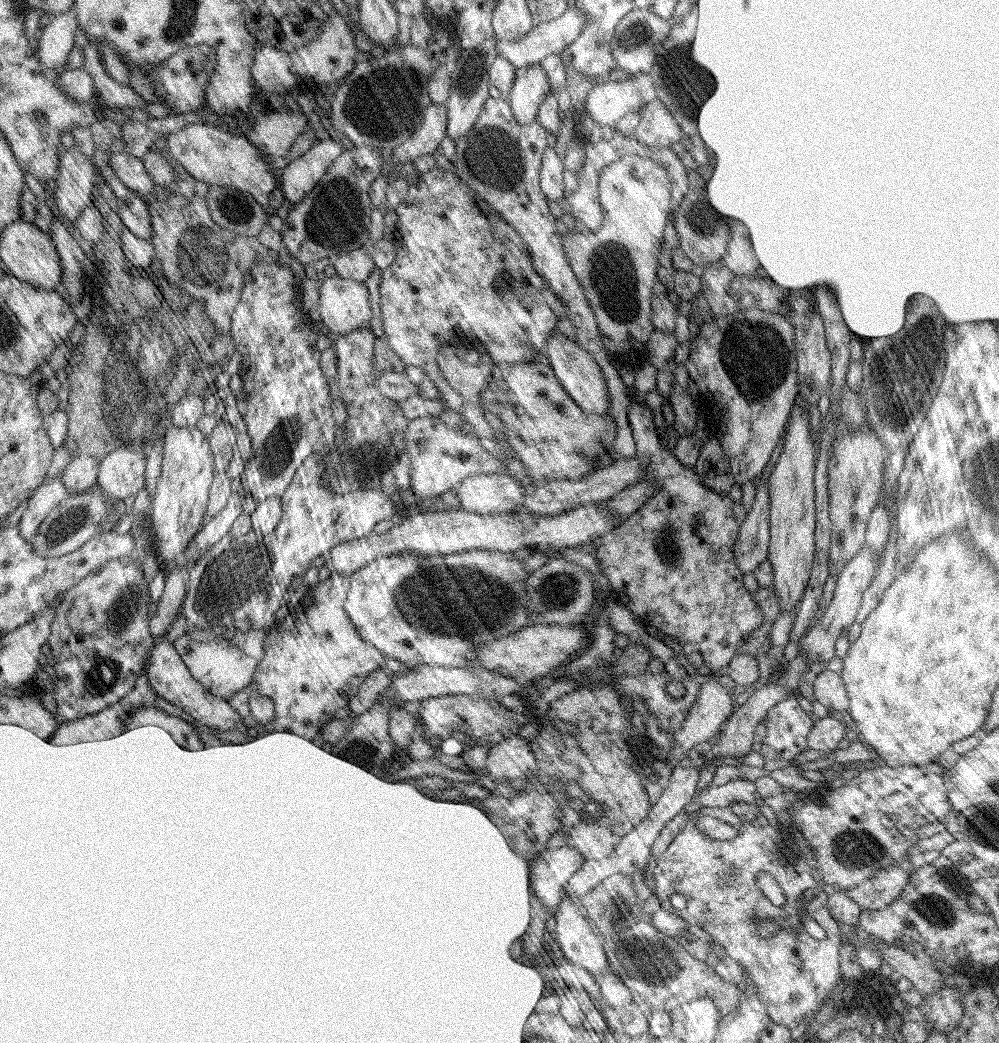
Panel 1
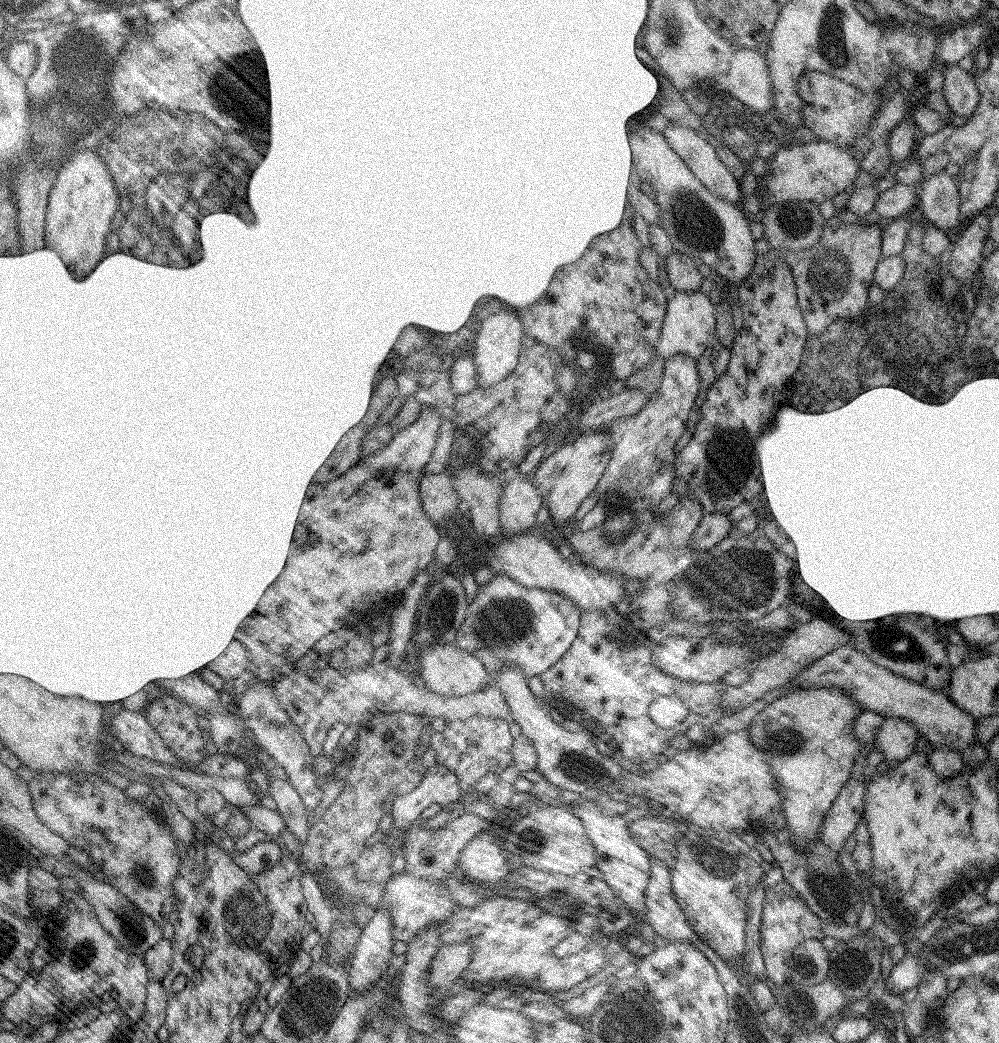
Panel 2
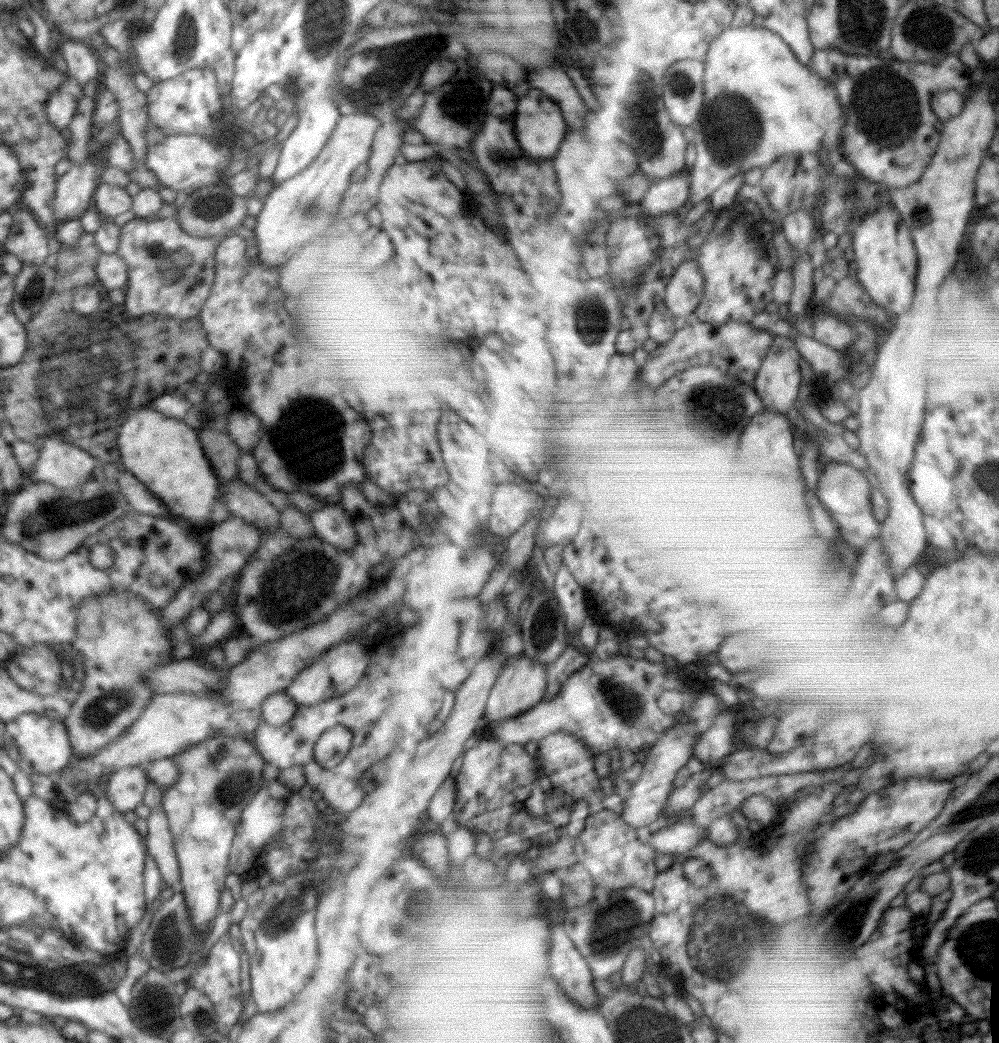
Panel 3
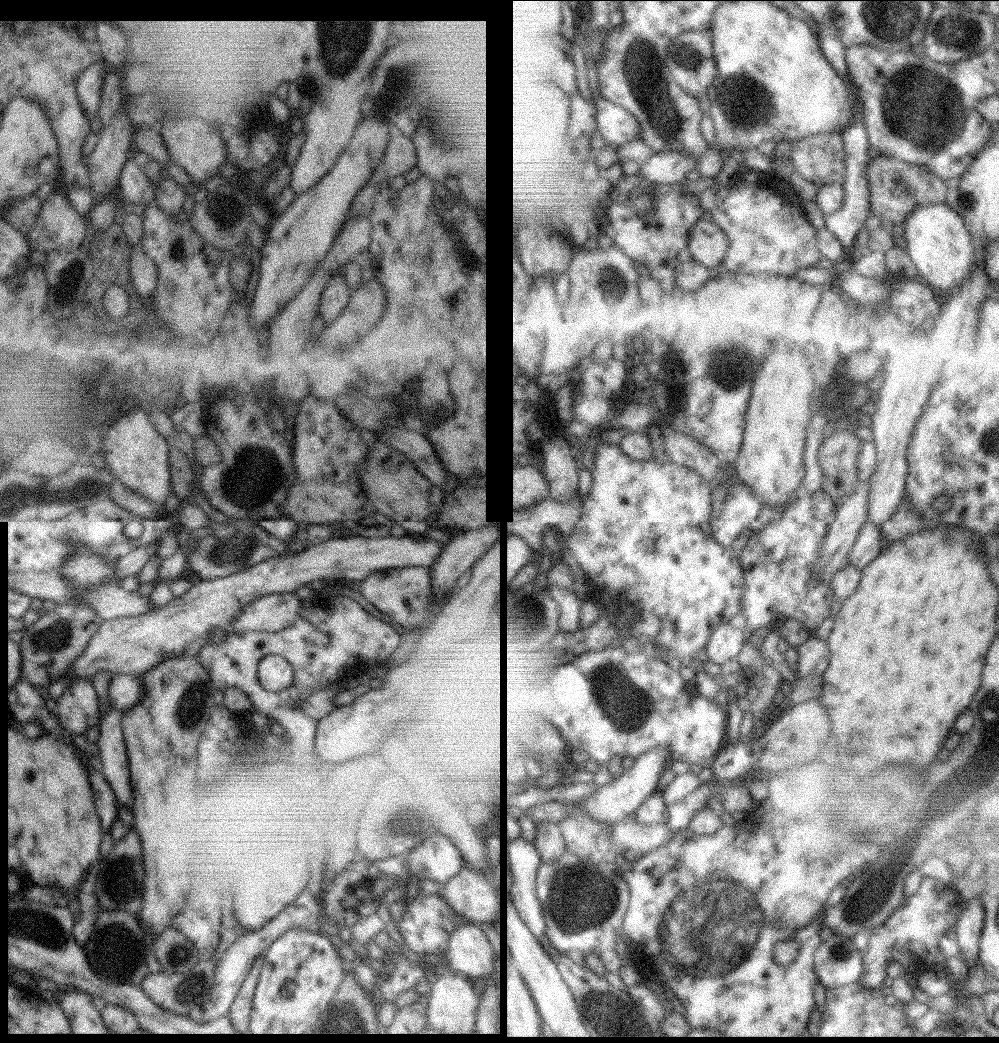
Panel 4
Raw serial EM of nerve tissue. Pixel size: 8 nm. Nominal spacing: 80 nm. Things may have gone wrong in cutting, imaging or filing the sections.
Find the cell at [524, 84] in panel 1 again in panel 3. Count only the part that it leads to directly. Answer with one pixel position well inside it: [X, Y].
[538, 121]

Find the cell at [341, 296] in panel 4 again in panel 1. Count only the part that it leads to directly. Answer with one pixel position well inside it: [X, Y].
[358, 265]

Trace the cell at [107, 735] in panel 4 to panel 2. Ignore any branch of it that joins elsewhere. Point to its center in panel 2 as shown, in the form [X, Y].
[838, 828]

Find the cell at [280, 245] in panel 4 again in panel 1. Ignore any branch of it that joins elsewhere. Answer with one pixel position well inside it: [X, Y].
[332, 220]

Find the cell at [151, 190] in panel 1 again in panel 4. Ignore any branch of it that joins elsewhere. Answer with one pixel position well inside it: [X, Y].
[134, 187]

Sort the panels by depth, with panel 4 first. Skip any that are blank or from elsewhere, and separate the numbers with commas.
4, 3, 2, 1

